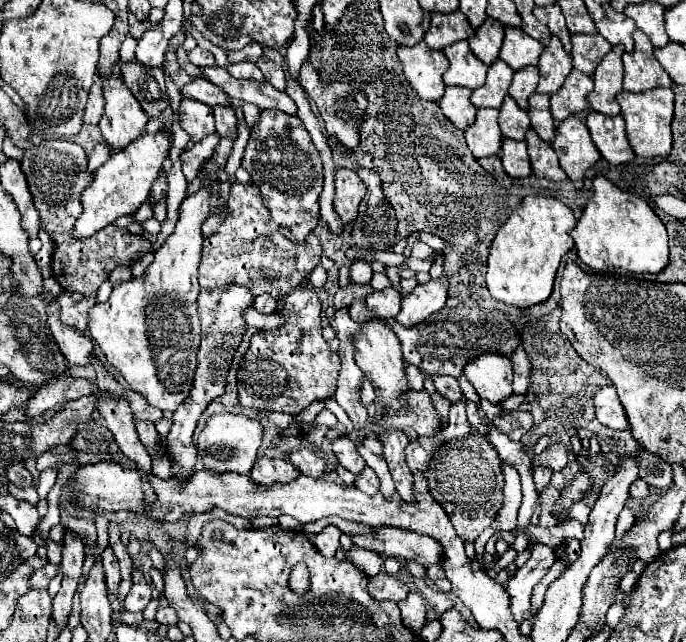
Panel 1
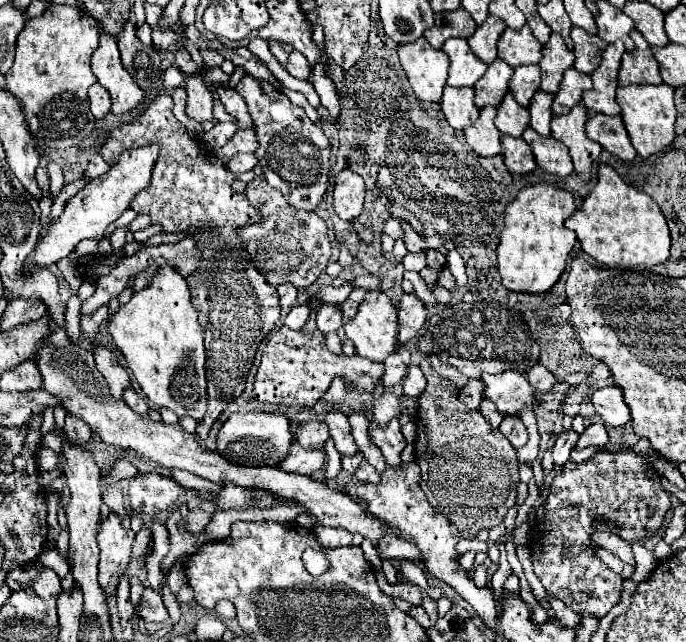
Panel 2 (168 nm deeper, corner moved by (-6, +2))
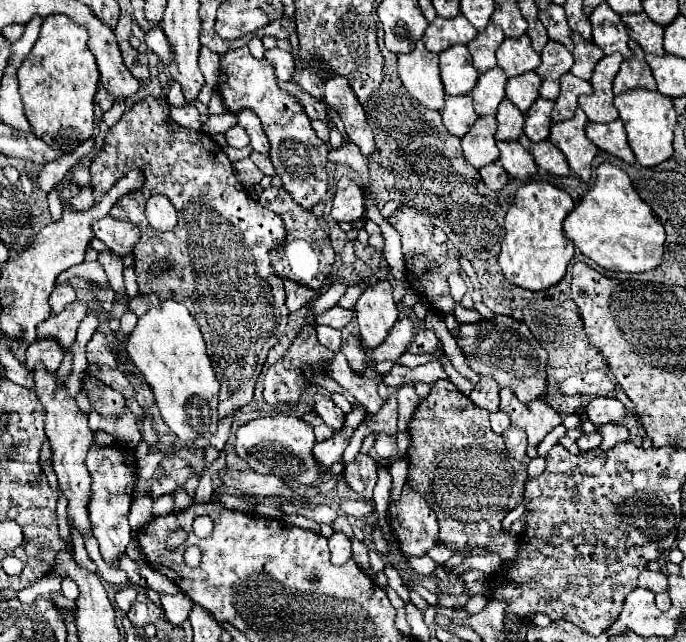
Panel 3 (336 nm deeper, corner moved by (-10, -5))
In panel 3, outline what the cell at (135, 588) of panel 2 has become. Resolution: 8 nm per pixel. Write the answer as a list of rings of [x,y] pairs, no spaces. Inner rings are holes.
[[[131,586],[121,588],[121,590],[115,594],[115,604],[117,604],[117,608],[123,610],[123,612],[127,612],[127,610],[131,608],[135,596],[137,596],[137,590],[133,590]]]

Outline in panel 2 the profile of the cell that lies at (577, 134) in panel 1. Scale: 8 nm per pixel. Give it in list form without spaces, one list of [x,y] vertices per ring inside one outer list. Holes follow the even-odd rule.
[[[575,105],[571,113],[553,117],[551,131],[557,141],[567,145],[569,155],[575,165],[575,173],[583,181],[589,181],[589,177],[583,177],[583,175],[591,173],[593,161],[601,155],[603,147],[587,137],[585,123],[587,123],[587,109],[583,105]]]

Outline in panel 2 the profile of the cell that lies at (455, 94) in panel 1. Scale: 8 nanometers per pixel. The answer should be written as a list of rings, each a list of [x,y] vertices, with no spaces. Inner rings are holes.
[[[445,85],[441,109],[447,123],[453,129],[465,129],[473,125],[479,117],[479,109],[473,103],[473,87],[449,87]]]

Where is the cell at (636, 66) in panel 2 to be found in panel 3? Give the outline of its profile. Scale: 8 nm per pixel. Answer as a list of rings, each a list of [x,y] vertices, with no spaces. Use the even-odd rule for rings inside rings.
[[[629,40],[629,48],[633,50],[633,58],[623,60],[615,80],[613,80],[613,94],[621,94],[625,90],[633,88],[647,88],[647,90],[657,90],[653,74],[649,64],[645,62],[645,52],[635,40]]]

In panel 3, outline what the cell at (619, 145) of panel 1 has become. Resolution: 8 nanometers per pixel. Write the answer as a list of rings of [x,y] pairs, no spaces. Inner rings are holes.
[[[619,118],[615,122],[607,122],[607,124],[589,122],[585,132],[593,140],[593,144],[597,144],[597,148],[621,158],[627,164],[635,164],[633,150],[627,142],[627,134],[625,134],[625,128]]]

